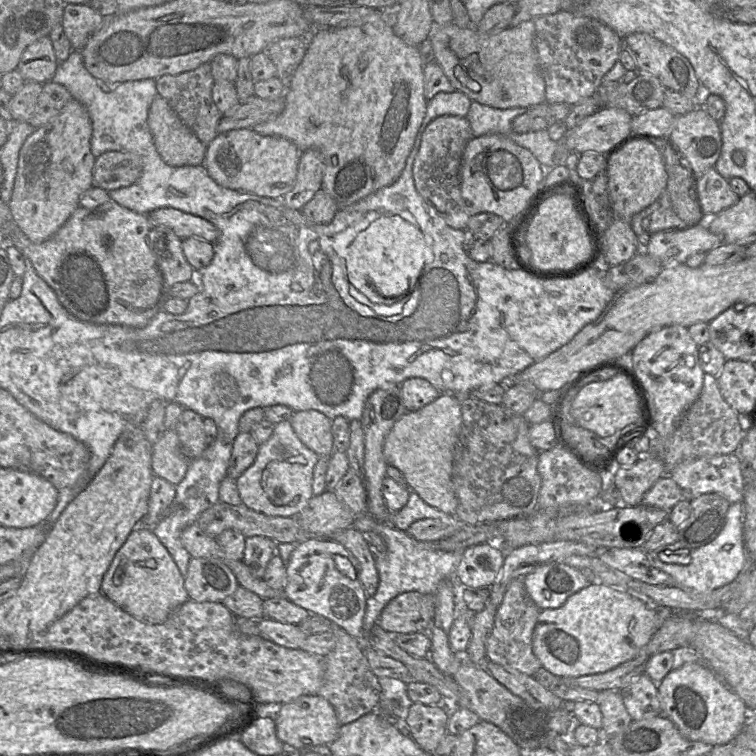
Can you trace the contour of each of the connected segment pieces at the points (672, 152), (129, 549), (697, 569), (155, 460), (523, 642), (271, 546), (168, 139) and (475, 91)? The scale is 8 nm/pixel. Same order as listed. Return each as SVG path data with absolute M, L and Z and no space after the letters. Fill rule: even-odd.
M654 137L651 141L661 152L667 172L667 185L661 195L648 207L636 213L631 219L631 228L639 236L661 231L682 230L705 222L705 216L696 199L693 175L668 137Z
M139 525L115 553L103 575L100 592L137 620L146 624L160 624L189 600L184 580L152 528Z
M743 501L730 505L725 524L720 533L706 545L691 550L691 562L684 565L662 562L656 554L648 554L653 567L670 575L675 585L695 594L708 593L731 583L742 571L746 563L746 547L744 543L745 508Z
M175 429L166 430L153 445L151 466L154 476L163 478L173 485L185 477L190 460L185 456Z
M522 579L513 580L497 609L493 629L486 642L486 660L534 676L542 667L532 650L532 635L539 612Z
M251 536L245 539L242 562L254 577L263 578L269 560L275 555L277 544L263 536Z
M157 95L152 101L147 121L155 148L165 163L171 166L204 165L207 146L182 122L162 96Z
M534 21L509 26L498 34L486 34L474 26L460 28L454 23L435 27L430 36L435 61L442 68L455 90L464 93L472 101L497 109L532 107L546 102L545 81L538 65L538 55L534 45Z

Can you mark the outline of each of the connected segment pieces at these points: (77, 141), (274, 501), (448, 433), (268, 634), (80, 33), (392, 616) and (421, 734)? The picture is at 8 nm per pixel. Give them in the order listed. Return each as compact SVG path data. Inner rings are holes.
M72 97L56 116L36 128L21 146L12 196L7 205L11 219L32 242L41 243L53 236L80 206L81 195L94 185L95 157L91 153L91 136L92 124L88 111Z
M289 421L275 424L271 437L259 446L254 463L236 479L242 504L268 516L297 517L314 495L313 472L318 459L318 454L300 440Z
M441 393L438 398L423 408L417 411L407 411L395 422L385 438L383 446L387 466L394 466L404 474L410 491L417 493L429 506L449 515L455 515L458 505L453 487L453 467L462 426L461 400L462 398L454 394Z
M266 617L256 621L260 636L282 647L301 649L307 637L299 626L294 624L281 623Z
M66 4L62 17L64 33L74 50L80 51L103 24L105 17L89 4Z
M405 592L385 606L378 625L389 634L429 634L434 611L435 595Z
M412 703L406 717L410 737L431 755L447 733L449 715L450 711L442 704L427 706Z

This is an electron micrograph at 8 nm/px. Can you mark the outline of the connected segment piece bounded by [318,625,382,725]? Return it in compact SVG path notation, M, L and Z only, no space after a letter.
M335 625L331 631L336 643L333 650L323 657L324 676L318 695L333 706L340 725L346 725L376 709L382 687L379 678L371 671L358 640Z

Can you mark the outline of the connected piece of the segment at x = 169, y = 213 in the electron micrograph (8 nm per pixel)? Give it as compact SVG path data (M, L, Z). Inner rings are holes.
M158 208L147 214L157 225L170 228L179 238L196 237L214 243L219 231L211 222L174 208Z

